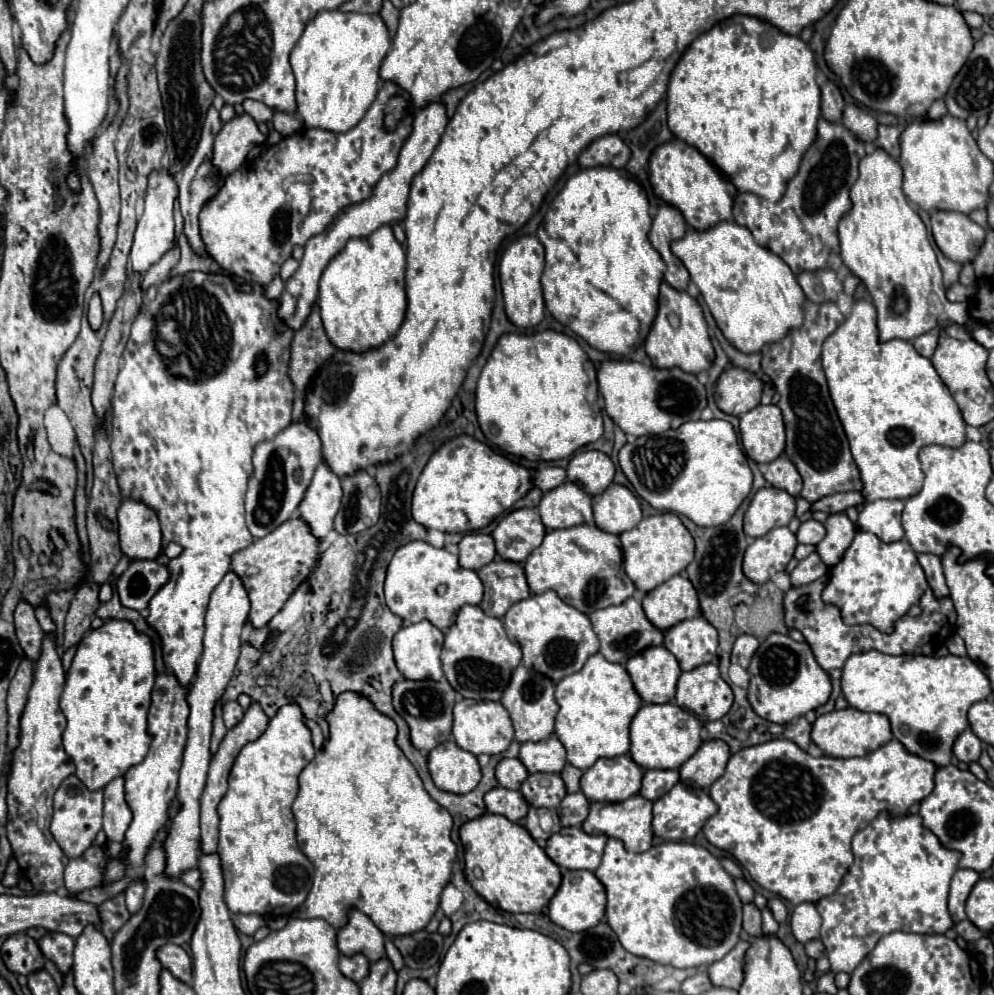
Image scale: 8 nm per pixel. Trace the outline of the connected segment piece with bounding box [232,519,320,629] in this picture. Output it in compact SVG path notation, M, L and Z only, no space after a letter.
M290 519L282 523L278 529L268 533L262 539L256 539L246 549L234 553L232 557L232 571L240 577L244 583L248 597L250 597L250 613L248 621L254 625L254 629L266 627L268 621L282 609L282 605L288 601L292 591L308 579L312 573L312 567L316 565L320 543L312 537L308 525L302 519Z

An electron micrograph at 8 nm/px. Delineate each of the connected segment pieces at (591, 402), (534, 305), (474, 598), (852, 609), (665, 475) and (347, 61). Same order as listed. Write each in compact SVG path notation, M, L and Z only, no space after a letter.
M538 331L532 335L506 333L490 353L476 387L476 415L484 437L504 453L530 461L558 461L570 457L580 447L598 441L603 435L603 411L598 405L596 369L576 339L556 333Z
M522 237L514 241L500 257L498 275L500 275L500 287L504 295L504 307L508 319L516 327L536 327L544 319L544 299L542 299L542 287L540 277L544 269L544 247L536 237Z
M410 541L398 547L388 565L384 583L386 605L394 615L410 623L428 619L444 633L452 625L462 605L480 605L482 591L480 577L474 571L460 567L458 555L448 553L446 549L436 549L426 541Z
M858 531L856 537L852 539L850 547L842 555L842 559L828 569L830 581L826 583L826 589L822 591L822 601L826 605L836 605L842 613L842 621L846 625L874 625L882 633L892 633L894 631L894 621L898 617L904 617L912 605L920 603L922 593L928 589L924 571L916 559L916 553L912 551L908 541L896 541L896 543L884 543L876 535Z
M722 419L688 421L688 423L680 425L678 429L670 429L662 435L638 437L634 443L626 443L620 449L618 463L624 471L624 475L628 477L628 481L632 483L634 491L644 501L648 501L654 509L684 515L700 527L726 523L736 513L736 509L740 507L740 503L748 497L748 493L752 489L752 471L738 445L734 427Z
M320 11L304 29L290 53L296 75L296 113L306 129L350 131L374 103L380 87L380 65L390 49L390 35L380 15Z

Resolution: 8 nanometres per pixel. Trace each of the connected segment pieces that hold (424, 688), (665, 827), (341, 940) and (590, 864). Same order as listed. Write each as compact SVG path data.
M404 679L400 683L394 683L394 689L392 689L392 705L410 727L412 745L424 753L434 749L438 743L450 739L454 701L456 701L456 691L450 687L450 683L446 679L440 679L440 681Z
M684 783L674 785L666 795L654 801L654 819L652 819L652 831L656 837L666 841L680 841L680 839L692 839L696 833L704 827L704 823L718 811L716 803L710 799L710 795L704 789L694 789Z
M352 909L348 915L346 927L338 931L338 949L342 955L350 953L362 953L368 957L370 963L376 963L386 955L384 951L384 935L382 931L372 923L370 917L364 913Z
M562 827L546 843L546 855L564 869L594 871L604 853L606 835L588 835L582 827Z

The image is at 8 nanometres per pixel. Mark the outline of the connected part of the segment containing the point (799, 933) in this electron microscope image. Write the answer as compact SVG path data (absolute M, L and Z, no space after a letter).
M802 903L792 913L792 931L800 943L808 943L820 933L820 913L814 903Z

